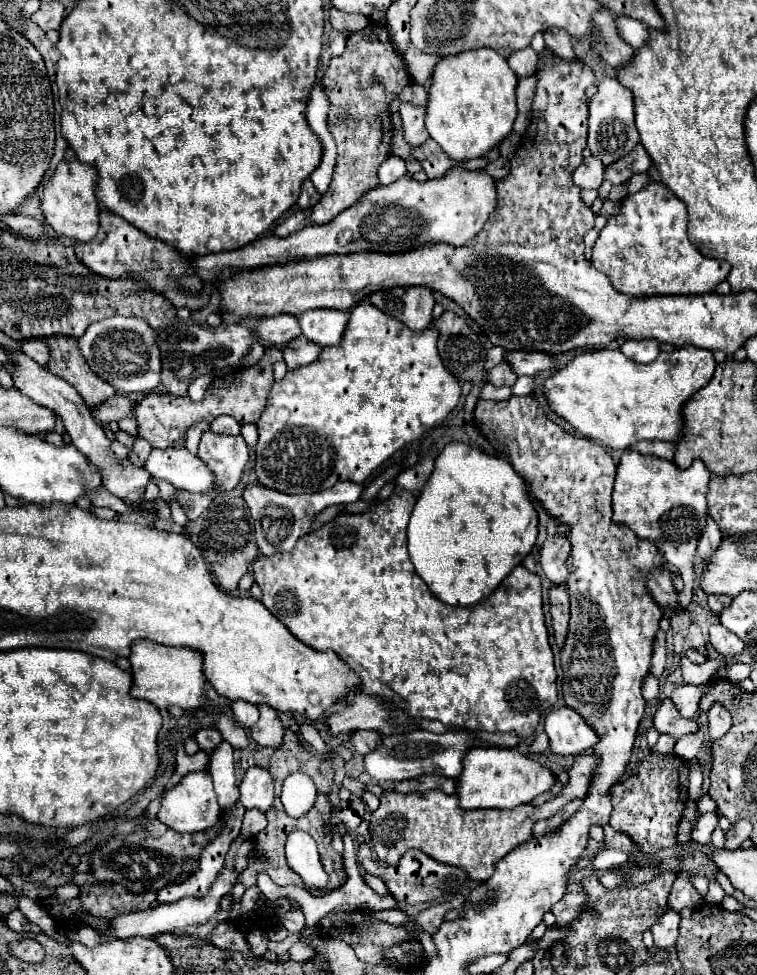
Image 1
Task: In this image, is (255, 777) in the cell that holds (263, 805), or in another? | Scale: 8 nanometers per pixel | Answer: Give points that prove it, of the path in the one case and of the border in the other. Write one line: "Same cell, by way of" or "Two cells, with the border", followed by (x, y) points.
Same cell, by way of (259, 790)

